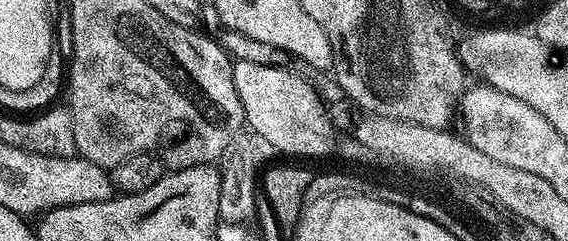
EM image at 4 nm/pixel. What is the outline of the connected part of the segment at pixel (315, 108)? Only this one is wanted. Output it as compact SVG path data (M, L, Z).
M238 61L233 66L233 79L237 85L237 91L241 97L241 103L243 105L243 118L248 128L252 127L256 131L258 138L264 143L268 143L272 146L273 152L283 154L283 157L291 157L287 155L304 155L307 159L318 160L324 153L326 153L328 147L331 147L331 128L334 124L331 123L330 114L327 112L327 106L323 103L323 99L319 94L316 84L309 81L306 83L301 76L295 72L295 69L288 69L285 67L271 67L269 65L257 65L250 61Z

